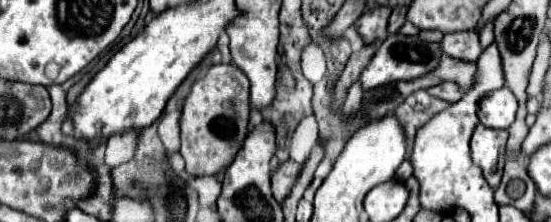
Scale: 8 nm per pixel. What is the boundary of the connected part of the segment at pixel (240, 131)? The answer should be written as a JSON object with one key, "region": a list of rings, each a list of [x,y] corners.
{"region":[[[221,64],[211,66],[203,78],[199,78],[189,96],[185,98],[183,112],[181,112],[181,156],[185,160],[185,170],[193,176],[215,176],[219,170],[225,170],[237,150],[241,148],[243,140],[247,138],[247,126],[249,126],[249,84],[247,76],[239,72],[239,68]]]}

